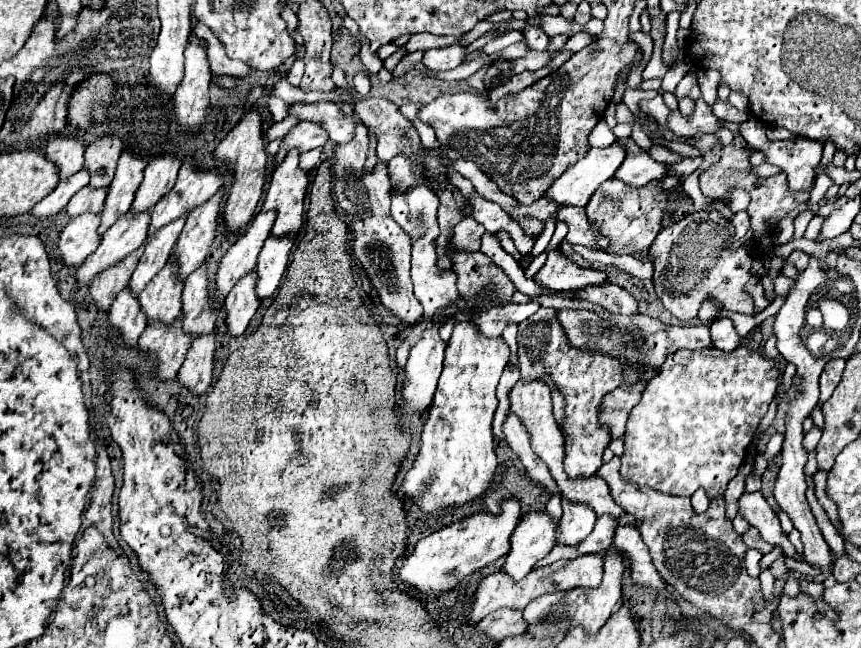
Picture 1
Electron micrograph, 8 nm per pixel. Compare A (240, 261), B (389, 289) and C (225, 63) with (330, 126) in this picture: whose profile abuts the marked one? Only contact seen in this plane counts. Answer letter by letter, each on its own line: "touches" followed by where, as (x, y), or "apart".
A: apart
B: touches (352, 135)
C: apart

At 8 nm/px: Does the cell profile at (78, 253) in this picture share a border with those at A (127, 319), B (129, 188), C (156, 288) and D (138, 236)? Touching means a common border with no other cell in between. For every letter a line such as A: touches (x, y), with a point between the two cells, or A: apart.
A: apart
B: touches (98, 226)
C: apart
D: touches (92, 253)

